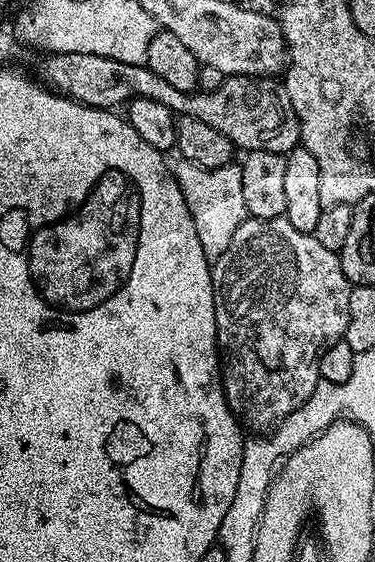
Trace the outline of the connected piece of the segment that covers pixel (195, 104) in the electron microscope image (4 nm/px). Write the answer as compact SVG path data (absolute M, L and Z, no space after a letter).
M54 51L43 56L35 74L39 82L57 95L65 95L75 103L87 107L105 109L123 108L132 99L150 97L158 105L166 105L177 116L189 115L214 125L218 133L230 137L233 148L241 152L269 151L287 156L300 143L300 122L290 105L283 82L266 75L229 75L213 91L183 91L174 89L154 69L138 63L114 61L114 57L102 57L98 53L62 53Z

